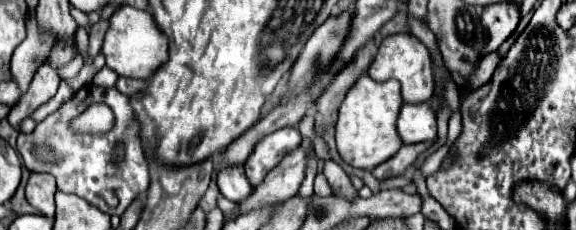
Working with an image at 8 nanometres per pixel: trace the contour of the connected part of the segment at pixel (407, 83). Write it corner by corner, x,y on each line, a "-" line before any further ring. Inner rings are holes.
399,33
383,39
379,45
379,51
375,55
375,61
369,67
369,77
375,81
387,81
387,79
397,79
401,83
401,95
405,103
421,103
433,97
435,89
435,79
433,79
433,69
431,69
431,57
427,47
411,33

